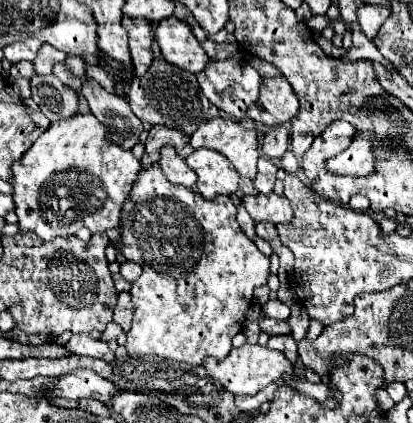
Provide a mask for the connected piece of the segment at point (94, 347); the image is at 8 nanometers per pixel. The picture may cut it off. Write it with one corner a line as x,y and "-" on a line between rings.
73,334
67,348
73,352
73,354
83,354
83,356
91,356
91,358
101,358
101,360
107,360
107,362
113,362
115,360
115,354
113,350
109,348
107,342
103,340
97,340
93,338
91,334

